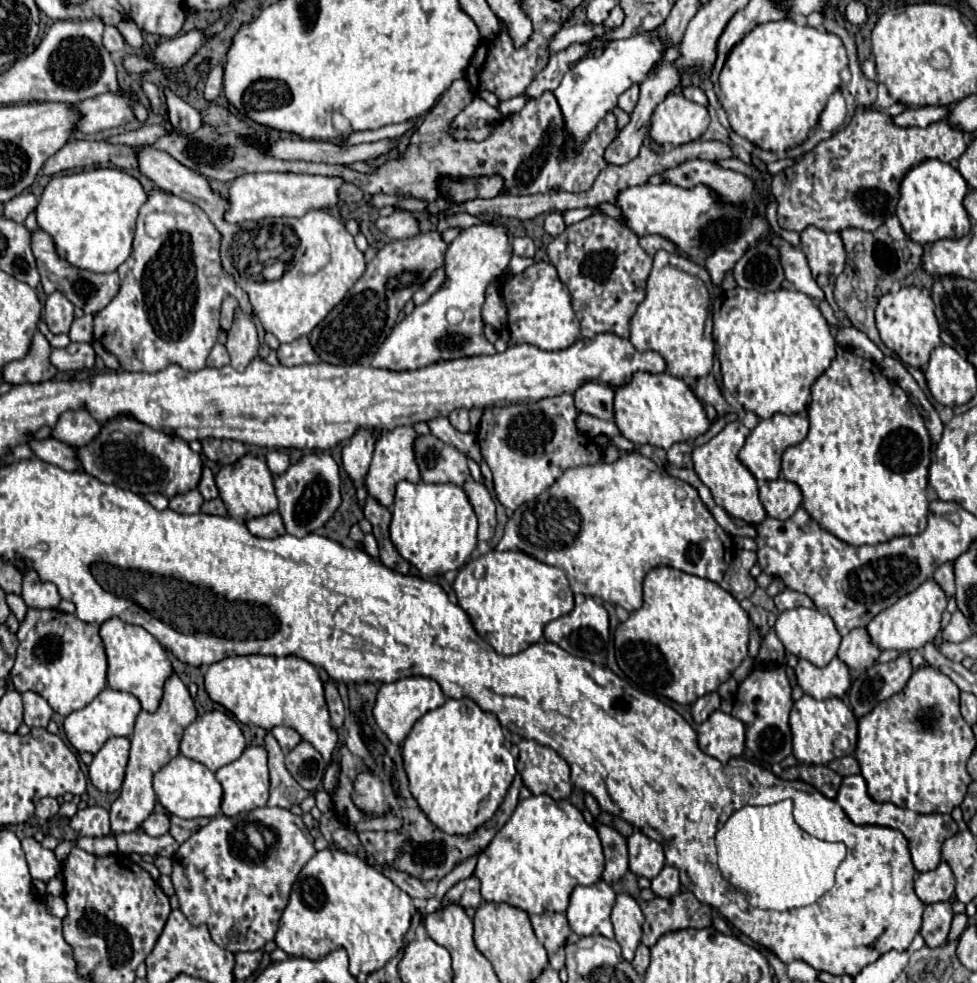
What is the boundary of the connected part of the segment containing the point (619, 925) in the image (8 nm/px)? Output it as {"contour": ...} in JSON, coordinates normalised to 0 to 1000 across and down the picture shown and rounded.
{"contour":[[[635,908],[631,913],[628,925],[626,925],[626,939],[628,939],[628,955],[637,963],[637,974],[645,978],[655,959],[657,941],[659,941],[657,925],[647,910]]]}

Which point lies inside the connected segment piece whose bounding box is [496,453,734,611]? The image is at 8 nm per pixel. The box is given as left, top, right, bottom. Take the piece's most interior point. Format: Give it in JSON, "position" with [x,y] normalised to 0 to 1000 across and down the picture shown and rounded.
{"position":[620,534]}

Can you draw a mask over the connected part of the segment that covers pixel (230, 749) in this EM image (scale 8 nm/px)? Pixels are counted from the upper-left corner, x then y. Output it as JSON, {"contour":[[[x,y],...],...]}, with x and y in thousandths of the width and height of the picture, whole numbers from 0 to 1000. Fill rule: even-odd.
{"contour":[[[215,723],[211,727],[203,729],[199,736],[194,736],[190,740],[188,750],[184,754],[184,766],[197,774],[211,778],[215,784],[223,784],[225,780],[242,774],[250,762],[252,762],[252,754],[250,754],[246,740],[242,738],[242,733],[237,729],[233,729],[231,725],[225,725],[225,723]]]}

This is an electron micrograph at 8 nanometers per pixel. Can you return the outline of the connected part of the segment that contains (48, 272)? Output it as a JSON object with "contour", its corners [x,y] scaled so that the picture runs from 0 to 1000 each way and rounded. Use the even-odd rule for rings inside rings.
{"contour":[[[47,235],[33,237],[33,255],[35,255],[35,261],[39,266],[39,276],[43,282],[45,298],[51,300],[55,296],[61,296],[61,298],[66,298],[66,302],[72,308],[76,308],[76,312],[82,312],[86,318],[98,320],[119,302],[119,296],[123,294],[119,278],[96,280],[92,276],[82,276],[78,272],[70,272],[70,268],[66,268],[66,263],[61,263],[61,259],[57,259],[57,247],[53,247],[53,241]]]}

